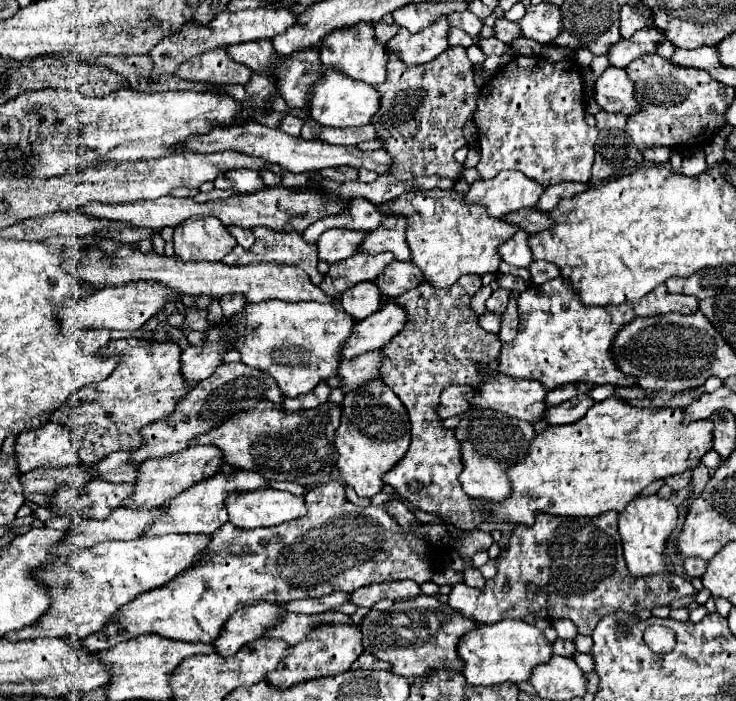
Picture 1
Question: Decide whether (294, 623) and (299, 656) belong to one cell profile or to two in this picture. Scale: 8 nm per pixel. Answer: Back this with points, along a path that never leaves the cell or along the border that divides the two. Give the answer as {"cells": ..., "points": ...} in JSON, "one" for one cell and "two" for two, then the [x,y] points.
{"cells":"two","points":[[291,645],[303,642],[309,637],[315,627],[325,625],[325,623],[344,623],[345,625],[361,629]]}

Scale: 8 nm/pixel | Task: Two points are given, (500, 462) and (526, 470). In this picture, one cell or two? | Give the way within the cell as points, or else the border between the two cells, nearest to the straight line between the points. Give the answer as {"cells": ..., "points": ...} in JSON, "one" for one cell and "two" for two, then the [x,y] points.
{"cells":"two","points":[[473,499],[497,504],[505,502],[510,498],[512,495],[512,483],[508,476],[508,470],[528,455],[532,440],[536,437],[537,433]]}

